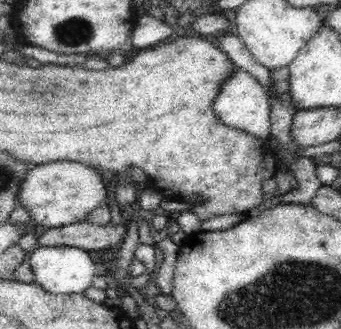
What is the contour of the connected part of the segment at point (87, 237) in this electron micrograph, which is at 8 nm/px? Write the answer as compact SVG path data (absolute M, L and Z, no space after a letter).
M82 221L74 224L67 224L60 228L45 229L45 232L40 233L37 236L36 244L32 251L36 247L61 247L62 245L68 245L68 247L76 247L80 249L88 250L104 250L104 248L110 248L116 246L122 238L124 239L127 233L127 223L120 225L107 225L100 226L94 225L90 221Z

